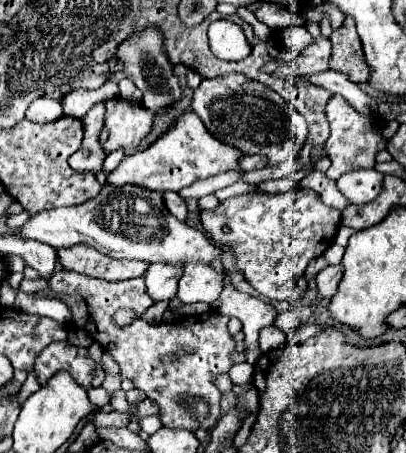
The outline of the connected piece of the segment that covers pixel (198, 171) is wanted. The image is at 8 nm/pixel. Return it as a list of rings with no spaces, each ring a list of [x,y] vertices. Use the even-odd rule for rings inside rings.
[[[186,112],[148,150],[138,152],[130,158],[124,158],[120,162],[120,166],[108,174],[106,184],[116,186],[116,188],[120,188],[124,184],[132,184],[132,186],[140,186],[140,188],[156,190],[156,192],[164,192],[164,190],[178,192],[196,180],[204,180],[204,178],[216,176],[220,172],[228,172],[228,170],[244,172],[240,168],[242,156],[244,156],[244,152],[240,152],[238,148],[228,146],[228,144],[220,142],[218,138],[212,138],[212,134],[206,130],[202,120],[194,112]]]

